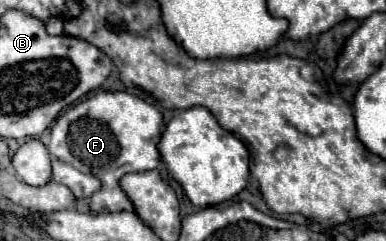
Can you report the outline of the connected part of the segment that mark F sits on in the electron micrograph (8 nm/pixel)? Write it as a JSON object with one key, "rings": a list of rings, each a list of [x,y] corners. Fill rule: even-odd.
{"rings":[[[98,91],[78,105],[62,113],[50,131],[50,153],[64,163],[90,173],[102,181],[98,193],[92,195],[90,209],[100,211],[132,211],[132,203],[124,197],[118,181],[126,173],[140,173],[160,167],[158,141],[162,135],[162,113],[144,99],[126,91]]]}

